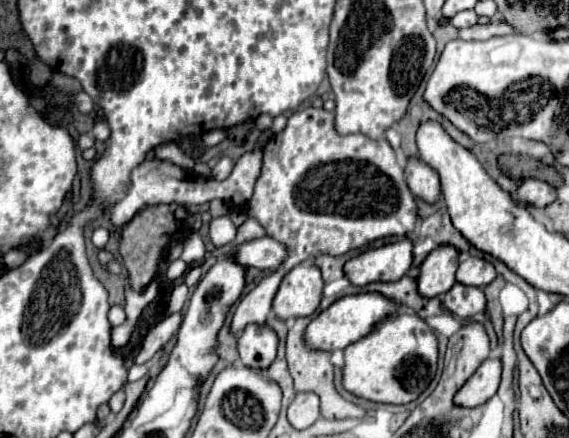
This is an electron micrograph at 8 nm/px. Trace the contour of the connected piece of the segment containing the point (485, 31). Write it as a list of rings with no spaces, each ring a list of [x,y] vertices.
[[[489,23],[489,25],[473,25],[459,31],[459,39],[489,39],[495,35],[509,35],[513,33],[507,23]]]

